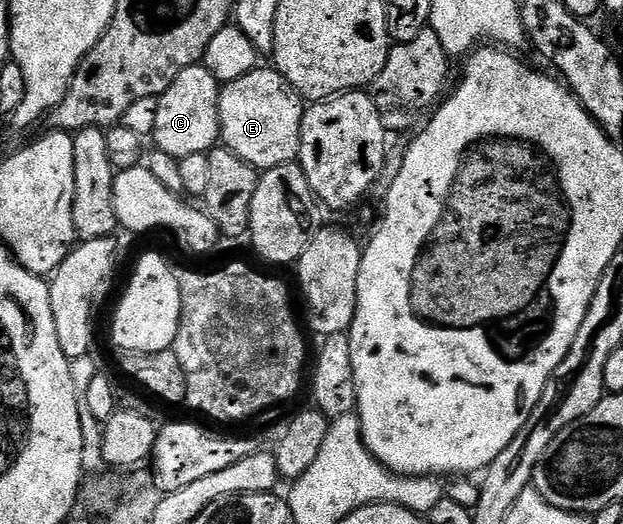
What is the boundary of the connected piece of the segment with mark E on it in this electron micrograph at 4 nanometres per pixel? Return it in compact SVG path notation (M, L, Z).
M259 66L218 93L220 140L238 159L265 170L293 164L298 158L304 101L273 67Z

